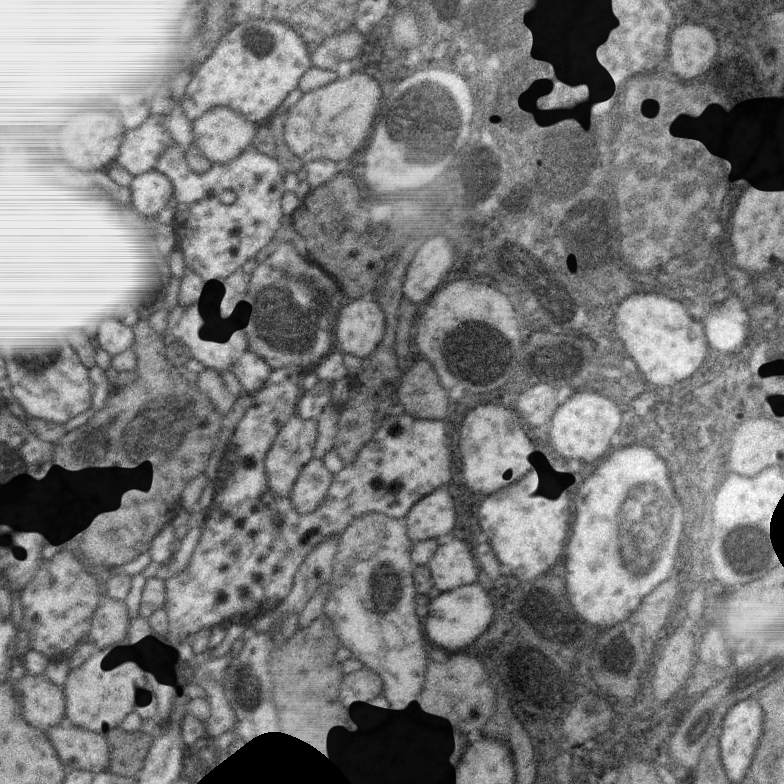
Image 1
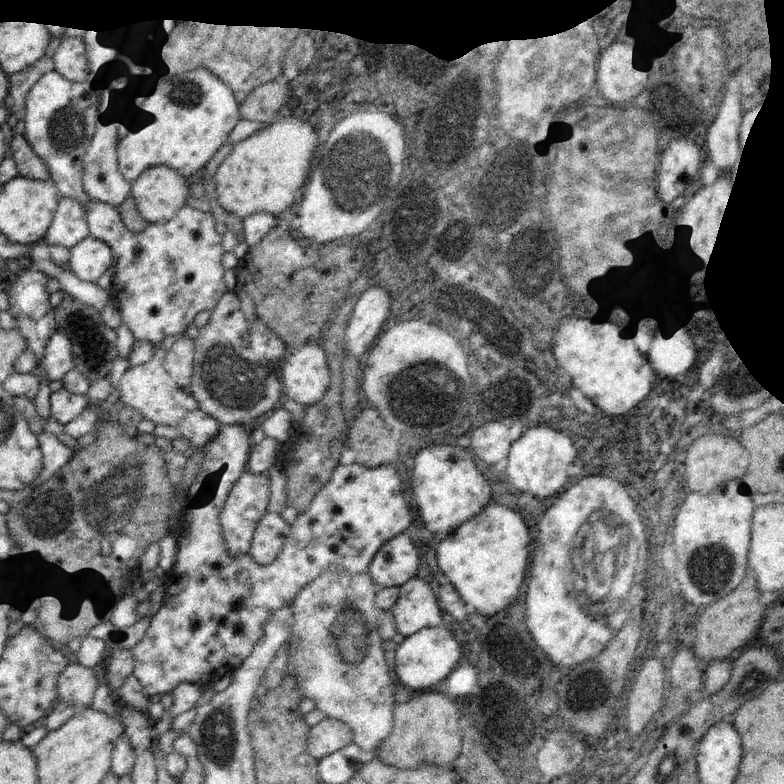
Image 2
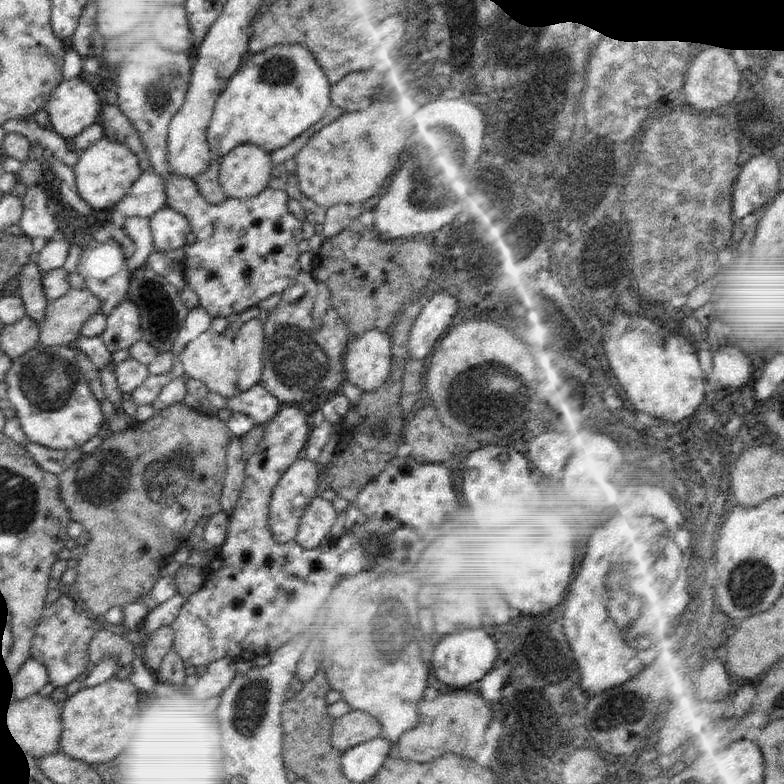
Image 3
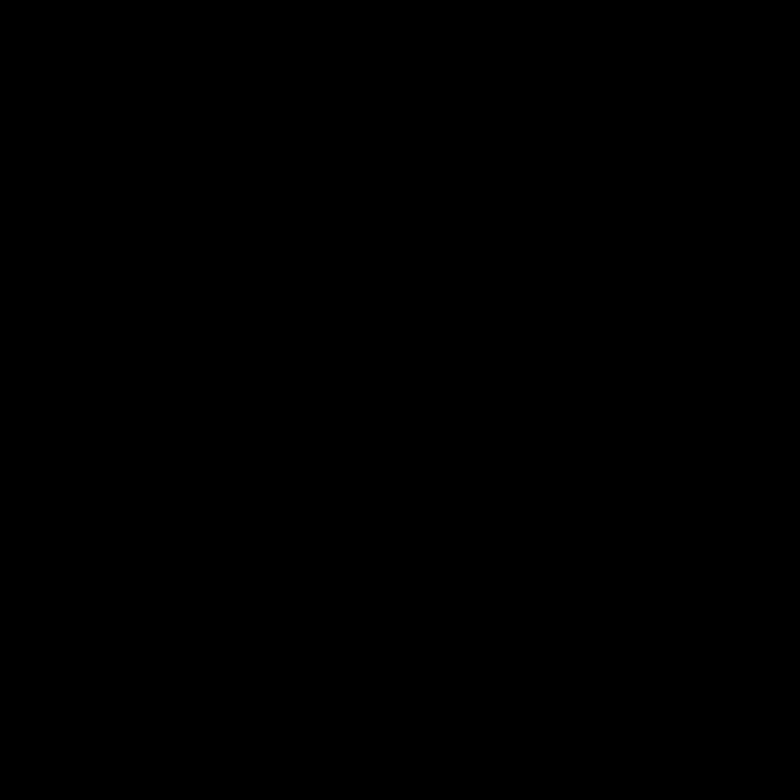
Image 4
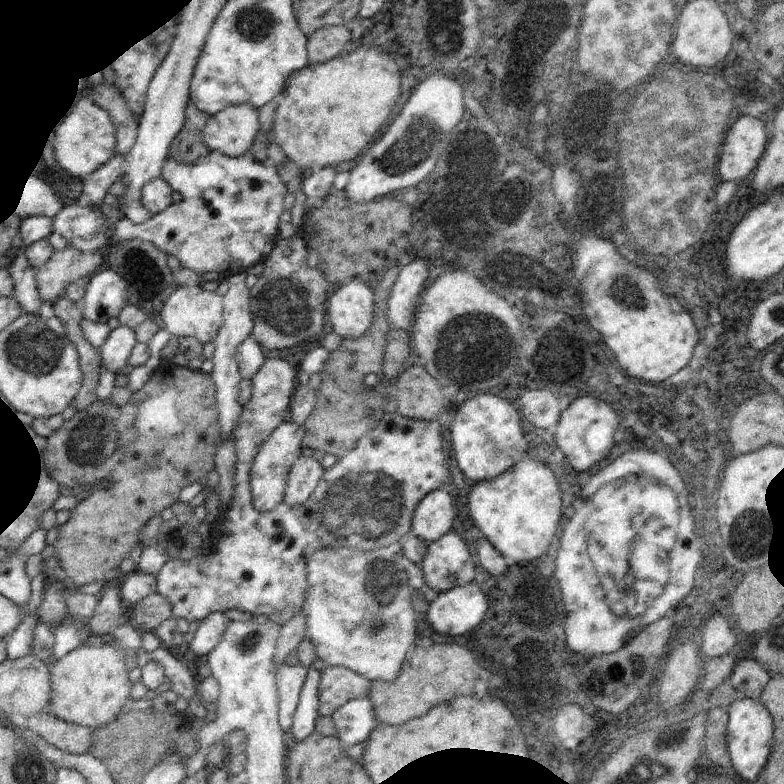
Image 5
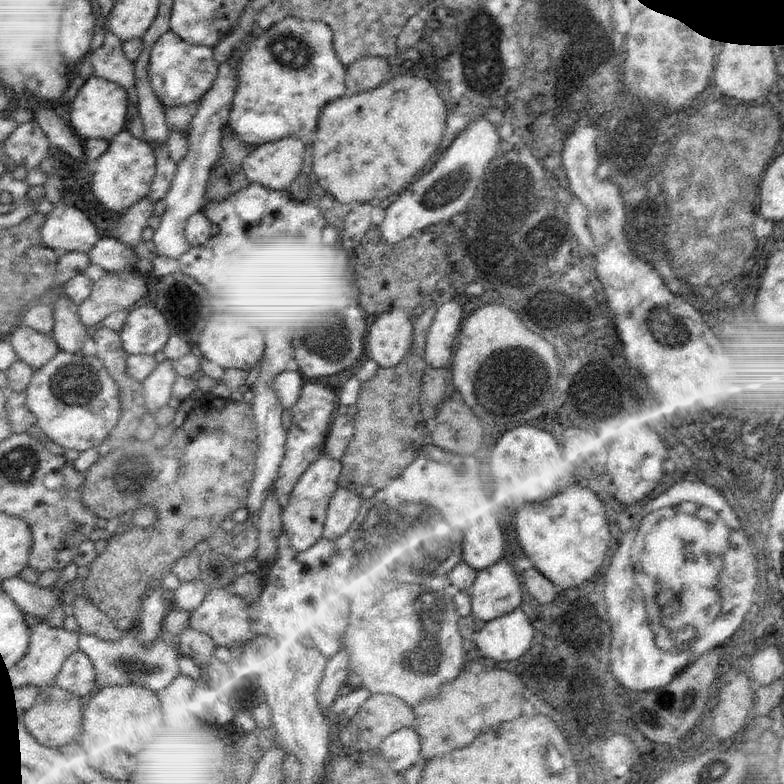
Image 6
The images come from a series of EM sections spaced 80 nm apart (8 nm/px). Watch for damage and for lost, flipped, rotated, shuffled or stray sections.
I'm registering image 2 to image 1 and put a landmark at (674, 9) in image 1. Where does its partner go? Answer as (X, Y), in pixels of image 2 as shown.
(599, 38)

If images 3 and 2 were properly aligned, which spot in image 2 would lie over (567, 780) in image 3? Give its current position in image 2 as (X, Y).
(542, 768)

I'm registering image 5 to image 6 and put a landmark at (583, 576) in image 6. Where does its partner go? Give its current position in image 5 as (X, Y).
(533, 547)

